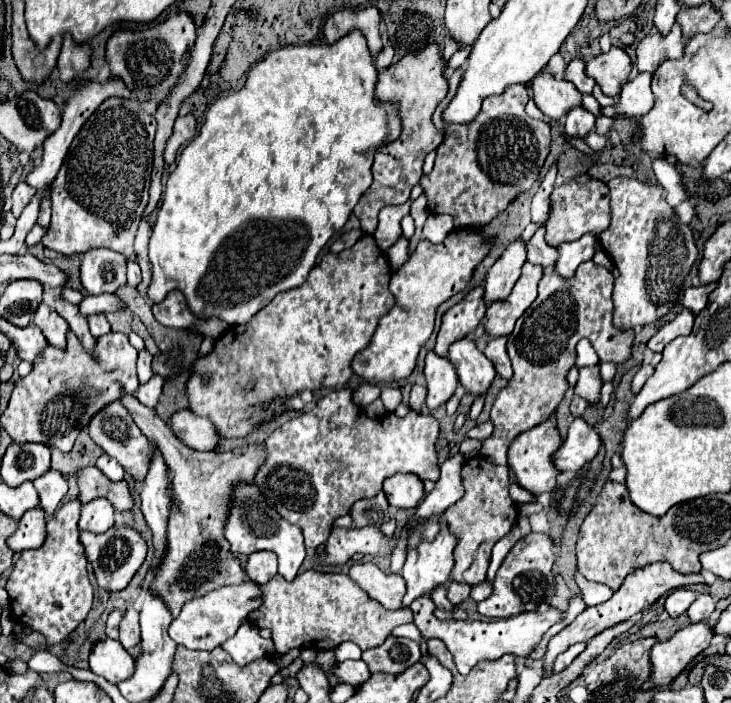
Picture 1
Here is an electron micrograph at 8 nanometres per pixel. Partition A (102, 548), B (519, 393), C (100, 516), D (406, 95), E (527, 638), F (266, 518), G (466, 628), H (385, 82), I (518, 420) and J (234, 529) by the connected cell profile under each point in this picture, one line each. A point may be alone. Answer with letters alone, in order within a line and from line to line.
A
B I
C
D H
E G
F J

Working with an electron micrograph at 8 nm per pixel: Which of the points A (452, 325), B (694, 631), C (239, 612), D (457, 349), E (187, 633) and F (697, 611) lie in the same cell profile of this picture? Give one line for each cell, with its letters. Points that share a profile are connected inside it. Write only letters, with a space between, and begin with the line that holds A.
A
B
C E
D
F

